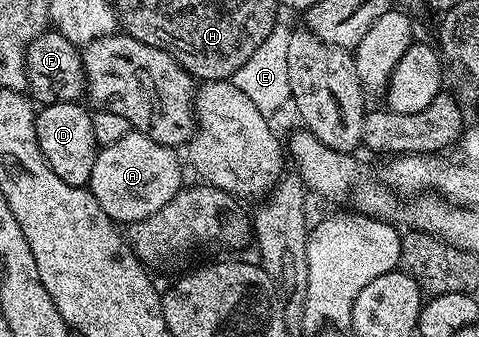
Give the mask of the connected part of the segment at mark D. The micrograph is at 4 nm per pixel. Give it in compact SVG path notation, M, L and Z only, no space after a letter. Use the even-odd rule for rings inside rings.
M69 101L43 105L36 113L36 139L48 167L69 185L89 186L92 163L96 163L99 146L96 135L92 135L91 110L85 104ZM86 108L86 109L85 109Z

